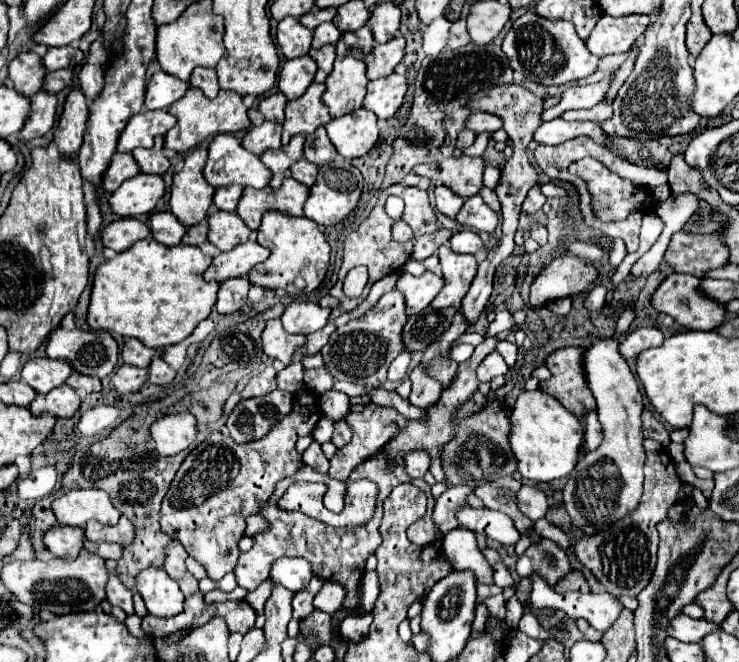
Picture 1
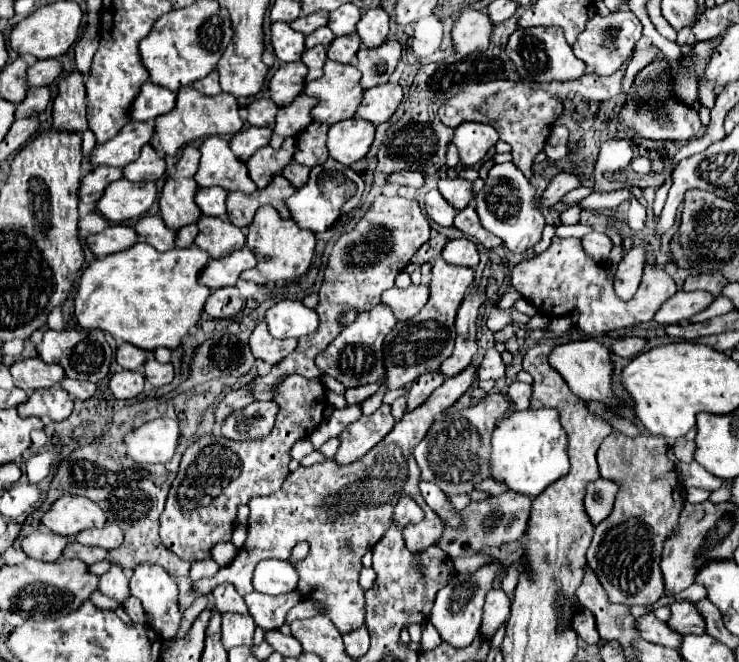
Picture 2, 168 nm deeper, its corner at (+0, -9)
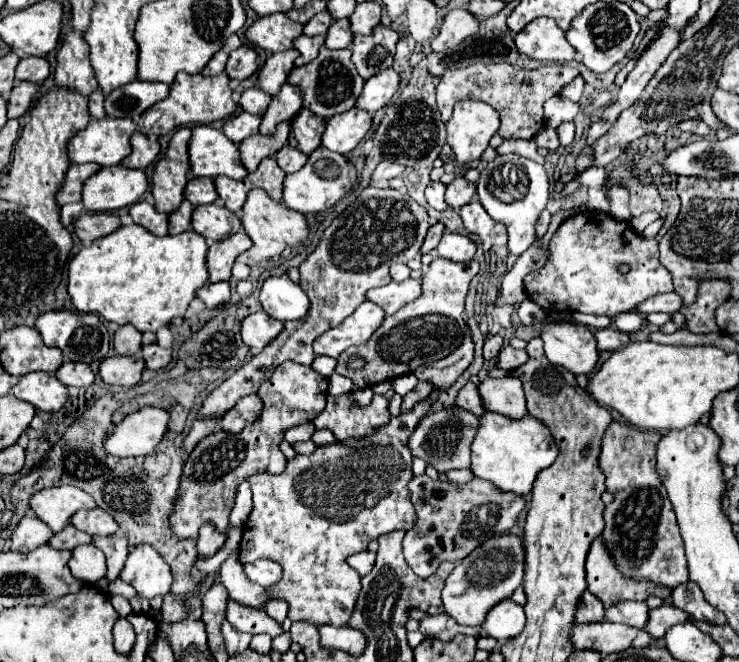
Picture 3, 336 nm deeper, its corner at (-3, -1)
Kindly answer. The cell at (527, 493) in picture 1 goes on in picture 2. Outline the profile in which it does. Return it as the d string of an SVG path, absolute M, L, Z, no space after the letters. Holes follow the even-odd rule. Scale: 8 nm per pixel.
M505 492L483 502L471 502L465 510L461 510L465 528L451 530L449 526L445 526L445 534L441 536L441 542L437 542L437 546L451 558L457 558L457 556L471 556L485 546L499 546L505 542L521 540L529 526L529 514L531 514L531 498L517 492Z

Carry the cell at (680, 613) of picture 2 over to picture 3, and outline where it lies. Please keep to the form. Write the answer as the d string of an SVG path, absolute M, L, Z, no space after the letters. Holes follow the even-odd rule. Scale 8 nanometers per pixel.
M662 604L660 608L650 610L650 618L648 618L644 630L654 638L662 638L664 630L668 630L674 624L686 622L688 618L690 618L690 614L684 614L684 610L676 610L672 604Z

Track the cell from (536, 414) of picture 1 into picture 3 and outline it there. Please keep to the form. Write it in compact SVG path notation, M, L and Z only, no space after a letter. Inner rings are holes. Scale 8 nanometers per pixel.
M484 412L478 420L478 432L472 442L470 470L474 476L492 482L500 492L514 492L514 494L526 496L532 492L532 484L536 480L536 474L544 466L550 466L556 460L556 454L558 454L558 450L556 450L556 444L552 442L552 434L548 434L548 428L544 424L540 424L536 418L524 416L520 420L512 420L502 414L496 414L496 412Z

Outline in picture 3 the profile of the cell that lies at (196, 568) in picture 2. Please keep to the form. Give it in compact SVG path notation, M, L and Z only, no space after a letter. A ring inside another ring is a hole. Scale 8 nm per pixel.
M244 480L238 486L236 506L234 506L232 514L230 514L230 526L244 526L250 512L252 512L252 490L250 490L250 484Z

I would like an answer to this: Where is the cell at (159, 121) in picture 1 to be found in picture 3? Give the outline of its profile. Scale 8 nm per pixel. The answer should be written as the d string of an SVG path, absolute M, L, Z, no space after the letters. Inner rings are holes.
M92 118L84 130L68 140L70 164L120 164L132 150L128 138L132 136L134 128L136 126L130 118Z

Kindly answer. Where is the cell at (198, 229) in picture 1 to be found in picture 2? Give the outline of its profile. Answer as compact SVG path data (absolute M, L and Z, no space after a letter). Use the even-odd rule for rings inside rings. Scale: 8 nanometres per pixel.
M191 224L191 226L183 226L181 230L177 230L175 246L177 246L177 248L189 248L189 246L193 246L197 234L199 234L199 230L197 230L195 224Z

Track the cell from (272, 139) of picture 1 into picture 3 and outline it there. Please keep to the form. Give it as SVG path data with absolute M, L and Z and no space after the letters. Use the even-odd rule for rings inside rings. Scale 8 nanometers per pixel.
M238 112L234 116L230 116L224 126L222 126L222 132L234 142L242 142L244 138L252 136L252 134L258 134L258 126L260 126L260 116L254 116L254 114L248 114L248 112Z

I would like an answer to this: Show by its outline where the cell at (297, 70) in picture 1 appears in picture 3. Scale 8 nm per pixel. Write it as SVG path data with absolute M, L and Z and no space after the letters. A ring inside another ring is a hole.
M294 48L282 50L282 52L276 52L276 54L268 56L264 66L258 70L260 90L274 96L280 90L280 86L286 82L290 70L294 68L296 58L298 58L298 50L294 50Z

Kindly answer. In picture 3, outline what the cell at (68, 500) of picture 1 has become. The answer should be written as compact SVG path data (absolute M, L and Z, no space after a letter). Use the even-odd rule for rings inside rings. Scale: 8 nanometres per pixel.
M58 486L36 492L30 498L30 508L42 522L52 528L52 532L60 532L76 510L96 508L96 502L90 494L76 486Z

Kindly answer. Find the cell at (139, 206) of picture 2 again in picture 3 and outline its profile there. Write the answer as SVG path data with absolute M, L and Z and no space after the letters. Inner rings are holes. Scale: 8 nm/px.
M122 164L108 166L84 180L82 204L90 212L114 212L136 204L146 188L148 182L142 170L132 170Z

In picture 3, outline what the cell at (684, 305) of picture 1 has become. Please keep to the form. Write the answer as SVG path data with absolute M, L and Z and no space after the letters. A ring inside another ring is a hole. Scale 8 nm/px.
M578 212L564 220L556 234L550 240L550 258L544 268L530 272L524 278L526 296L536 302L542 310L548 312L548 308L572 308L570 312L582 312L582 314L596 314L596 316L608 316L614 318L622 312L632 312L640 302L644 302L650 296L672 292L672 274L660 264L658 258L658 242L654 238L642 238L630 222L620 222L604 212ZM618 264L628 264L630 272L620 274Z

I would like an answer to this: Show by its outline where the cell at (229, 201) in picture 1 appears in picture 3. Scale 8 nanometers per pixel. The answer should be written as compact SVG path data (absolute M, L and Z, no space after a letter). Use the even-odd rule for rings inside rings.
M190 178L184 188L184 198L188 198L194 206L200 206L200 204L214 202L218 194L210 178Z

